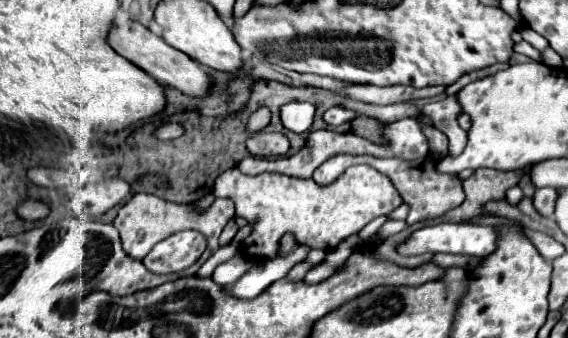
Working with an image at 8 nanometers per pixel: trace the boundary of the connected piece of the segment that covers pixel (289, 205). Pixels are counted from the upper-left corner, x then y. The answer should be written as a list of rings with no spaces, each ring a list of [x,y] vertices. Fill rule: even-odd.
[[[370,166],[348,168],[330,186],[316,186],[314,180],[290,178],[276,172],[246,176],[238,168],[232,168],[216,178],[214,196],[232,198],[236,216],[252,224],[250,236],[240,244],[240,252],[254,260],[272,260],[278,256],[279,241],[286,232],[294,234],[294,240],[299,245],[333,250],[342,240],[346,240],[346,236],[360,232],[368,222],[382,214],[390,214],[402,204],[402,198],[390,178]],[[280,210],[288,212],[288,224],[280,220]]]

